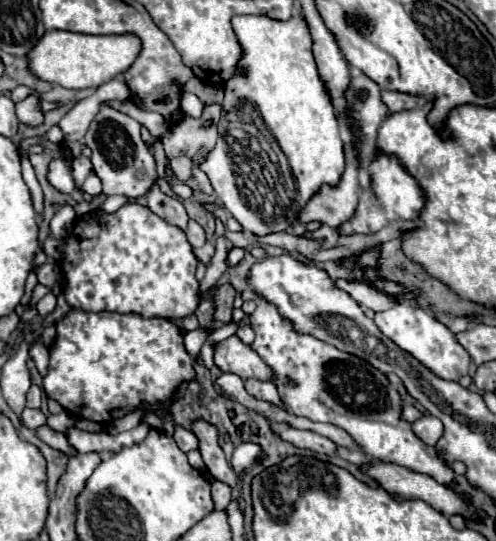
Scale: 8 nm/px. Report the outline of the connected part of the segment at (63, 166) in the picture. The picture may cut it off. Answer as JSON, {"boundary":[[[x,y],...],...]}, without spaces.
{"boundary":[[[56,159],[50,163],[50,173],[48,173],[48,181],[64,191],[64,193],[70,193],[74,199],[80,199],[82,193],[74,187],[74,181],[72,181],[72,175],[70,175],[70,159]]]}

